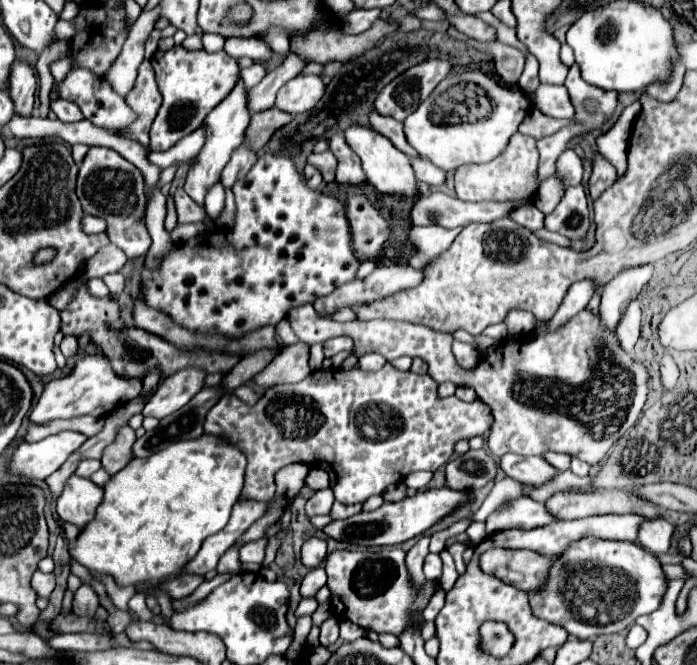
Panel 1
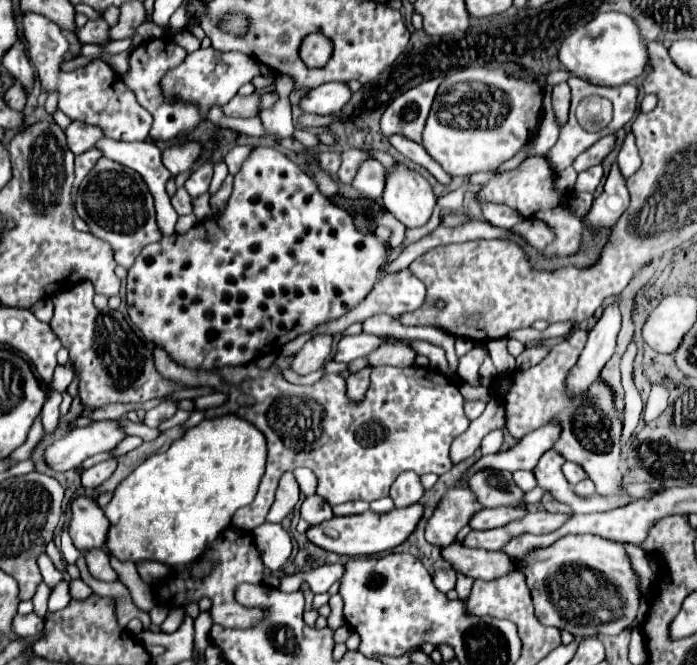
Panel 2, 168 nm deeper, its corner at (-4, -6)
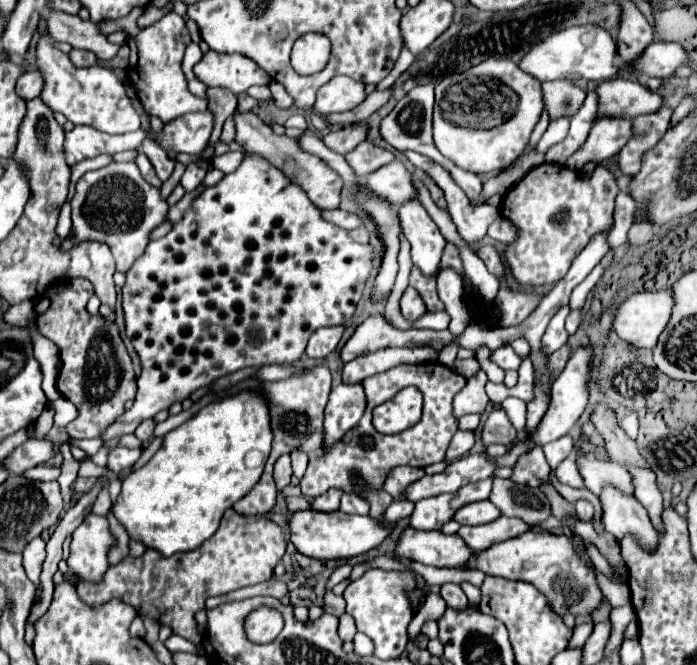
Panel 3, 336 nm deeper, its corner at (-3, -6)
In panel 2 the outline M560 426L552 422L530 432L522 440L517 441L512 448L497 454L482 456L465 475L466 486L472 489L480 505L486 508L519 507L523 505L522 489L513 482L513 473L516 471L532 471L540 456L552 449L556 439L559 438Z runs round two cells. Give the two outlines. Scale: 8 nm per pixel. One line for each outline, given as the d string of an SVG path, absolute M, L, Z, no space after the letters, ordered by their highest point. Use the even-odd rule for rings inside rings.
M552 422L530 432L522 440L517 441L512 448L497 454L482 456L465 475L469 479L475 471L483 468L493 468L494 470L504 470L510 473L516 471L532 471L535 468L540 456L544 452L552 449L556 439L559 438L560 426Z
M493 468L475 471L466 480L480 505L486 508L519 507L523 505L522 489L513 482L513 473Z

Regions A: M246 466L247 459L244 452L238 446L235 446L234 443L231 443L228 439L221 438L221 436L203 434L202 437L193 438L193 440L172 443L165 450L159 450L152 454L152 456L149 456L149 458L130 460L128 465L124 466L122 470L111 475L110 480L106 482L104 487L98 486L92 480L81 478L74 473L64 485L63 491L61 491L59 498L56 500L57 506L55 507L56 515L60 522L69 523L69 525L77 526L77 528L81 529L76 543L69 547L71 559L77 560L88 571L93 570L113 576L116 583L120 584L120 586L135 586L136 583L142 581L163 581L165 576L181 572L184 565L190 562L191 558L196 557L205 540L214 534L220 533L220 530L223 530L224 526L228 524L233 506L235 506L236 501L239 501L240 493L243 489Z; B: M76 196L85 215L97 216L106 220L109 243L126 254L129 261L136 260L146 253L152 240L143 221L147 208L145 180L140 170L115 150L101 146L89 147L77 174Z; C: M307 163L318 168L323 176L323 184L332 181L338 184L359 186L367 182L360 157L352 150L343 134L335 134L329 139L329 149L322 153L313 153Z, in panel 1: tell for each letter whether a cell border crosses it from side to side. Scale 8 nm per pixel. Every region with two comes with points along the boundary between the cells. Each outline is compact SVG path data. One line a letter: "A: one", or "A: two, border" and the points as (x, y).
A: two, border (103, 487), (102, 499), (95, 510), (95, 516), (81, 529)
B: one
C: two, border (328, 149), (336, 158), (335, 178)

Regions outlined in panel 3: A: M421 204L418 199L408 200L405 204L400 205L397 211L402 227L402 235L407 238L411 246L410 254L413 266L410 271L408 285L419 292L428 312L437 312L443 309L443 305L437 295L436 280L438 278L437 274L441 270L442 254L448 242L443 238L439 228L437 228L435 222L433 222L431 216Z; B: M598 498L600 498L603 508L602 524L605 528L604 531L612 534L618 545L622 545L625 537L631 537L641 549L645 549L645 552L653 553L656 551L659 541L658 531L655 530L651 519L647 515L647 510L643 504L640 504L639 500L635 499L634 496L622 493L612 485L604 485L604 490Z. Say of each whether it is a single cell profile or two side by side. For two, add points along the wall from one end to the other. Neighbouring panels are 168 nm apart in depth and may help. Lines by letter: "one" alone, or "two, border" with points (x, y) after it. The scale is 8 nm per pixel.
A: two, border (413, 265), (427, 276), (436, 275)
B: one

